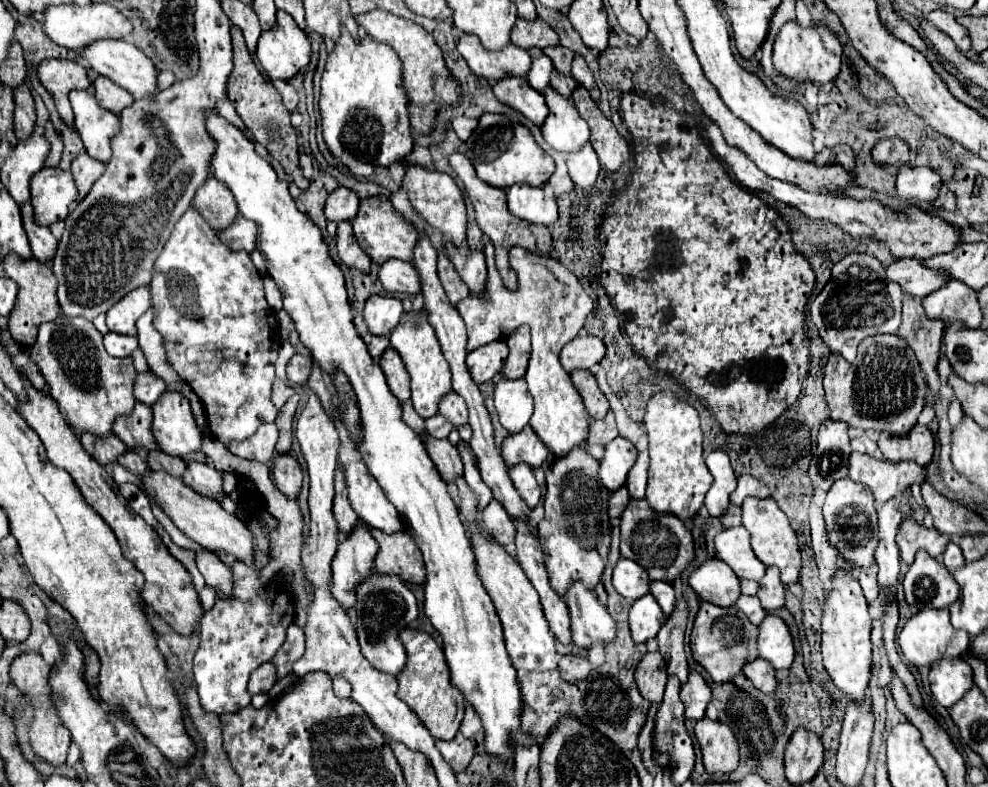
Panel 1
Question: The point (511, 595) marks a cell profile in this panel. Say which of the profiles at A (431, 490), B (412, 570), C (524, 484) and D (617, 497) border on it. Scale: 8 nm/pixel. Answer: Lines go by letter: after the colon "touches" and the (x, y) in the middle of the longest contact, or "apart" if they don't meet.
A: touches (486, 589)
B: apart
C: apart
D: apart

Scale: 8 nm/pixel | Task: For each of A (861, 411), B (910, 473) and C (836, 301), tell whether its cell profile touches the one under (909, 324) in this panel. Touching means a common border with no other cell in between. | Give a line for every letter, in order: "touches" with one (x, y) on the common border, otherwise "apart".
A: touches (916, 359)
B: apart
C: touches (901, 315)

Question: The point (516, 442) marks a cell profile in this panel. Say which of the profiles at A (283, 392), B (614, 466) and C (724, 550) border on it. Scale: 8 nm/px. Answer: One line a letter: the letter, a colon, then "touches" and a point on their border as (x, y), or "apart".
A: apart
B: apart
C: apart

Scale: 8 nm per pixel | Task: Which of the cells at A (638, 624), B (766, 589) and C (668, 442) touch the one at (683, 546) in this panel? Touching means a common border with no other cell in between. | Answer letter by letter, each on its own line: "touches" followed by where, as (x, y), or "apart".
A: touches (658, 604)
B: apart
C: touches (661, 511)

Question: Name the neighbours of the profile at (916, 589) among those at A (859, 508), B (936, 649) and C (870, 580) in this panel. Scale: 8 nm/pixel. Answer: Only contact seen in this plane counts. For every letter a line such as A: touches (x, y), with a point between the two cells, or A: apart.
A: apart
B: touches (934, 608)
C: apart

